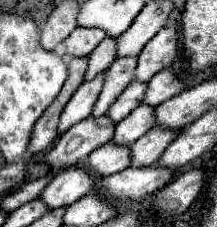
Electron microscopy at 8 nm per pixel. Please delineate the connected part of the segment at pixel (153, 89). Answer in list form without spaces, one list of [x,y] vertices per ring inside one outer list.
[[[166,68],[162,72],[158,72],[150,82],[148,82],[148,90],[144,94],[142,104],[146,106],[160,106],[164,100],[170,100],[172,96],[180,94],[184,90],[184,80],[180,76],[174,74],[172,68]]]

